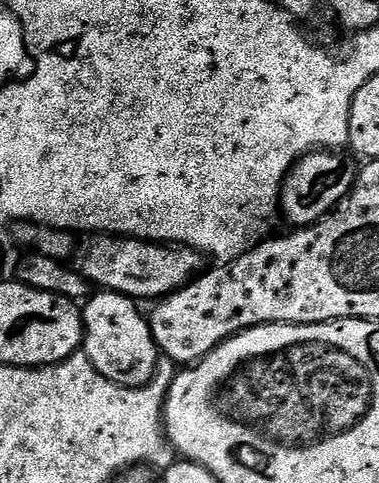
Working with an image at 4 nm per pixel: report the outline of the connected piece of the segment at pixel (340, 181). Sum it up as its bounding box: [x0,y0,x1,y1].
[279,151,355,227]

